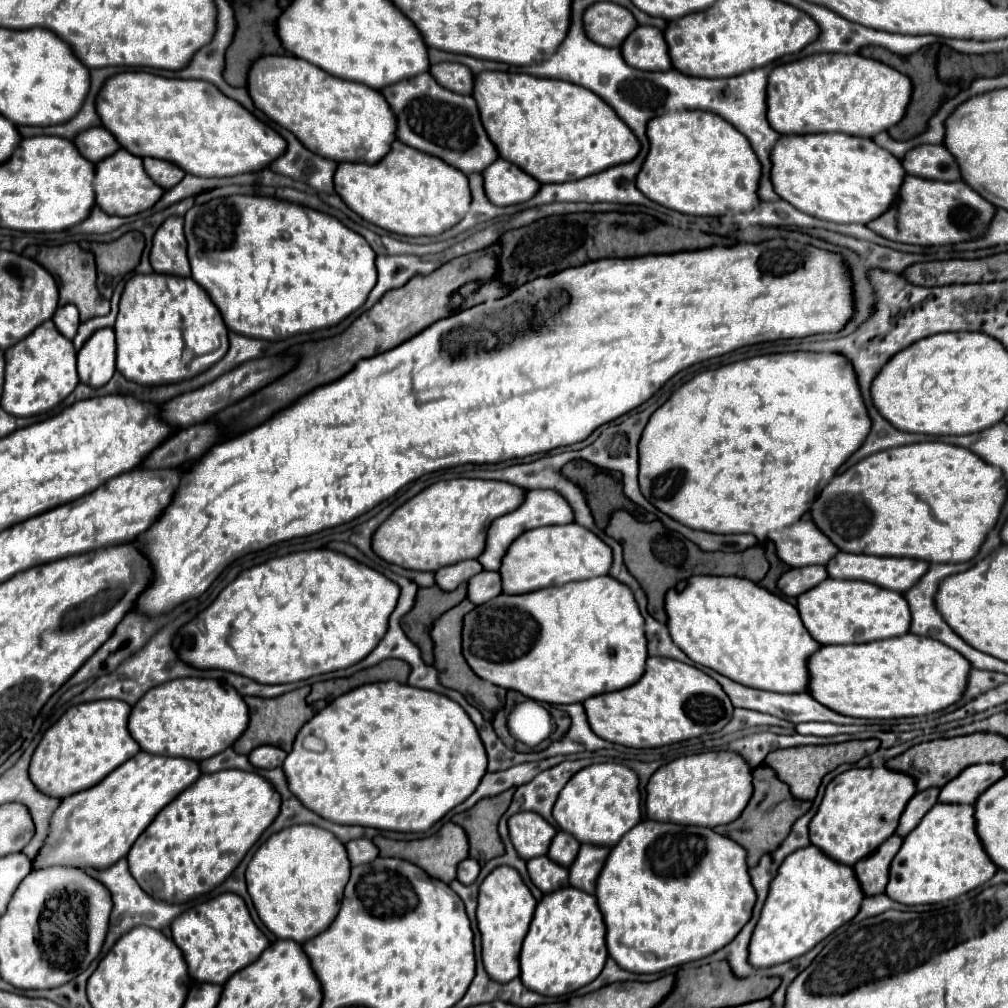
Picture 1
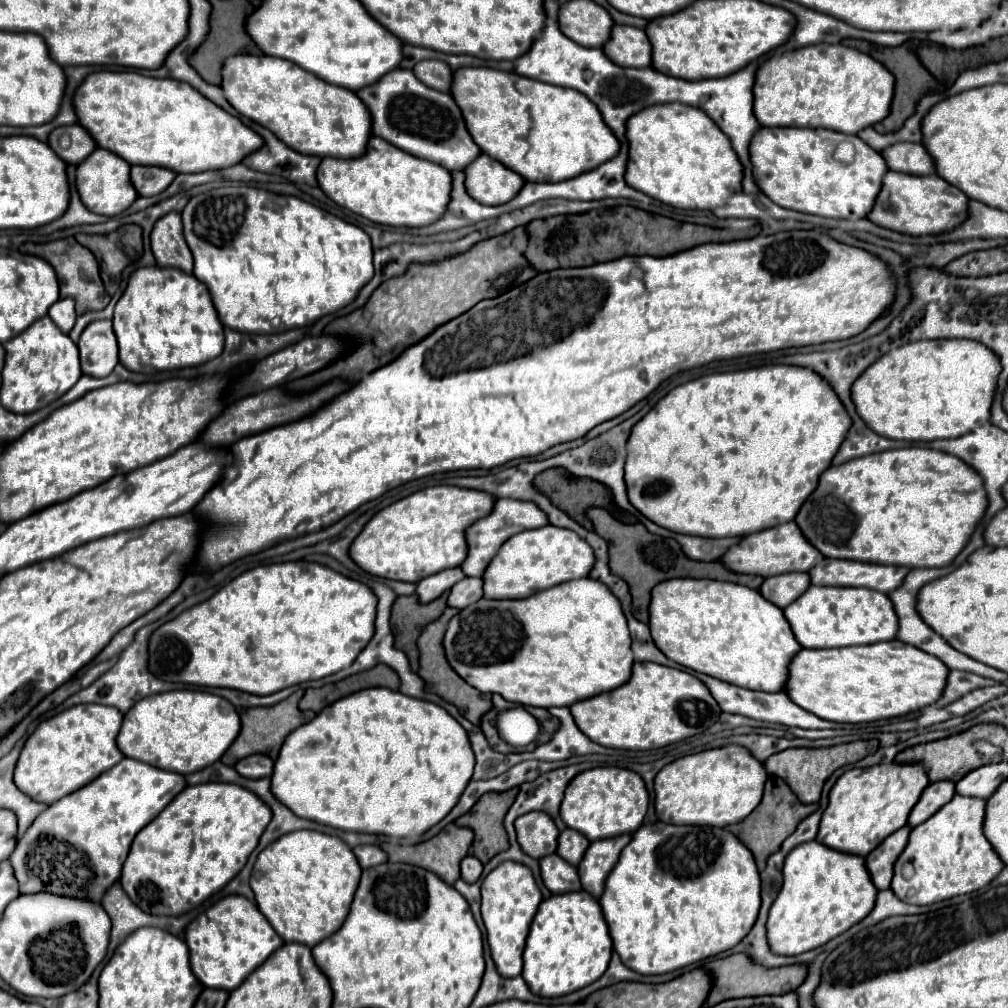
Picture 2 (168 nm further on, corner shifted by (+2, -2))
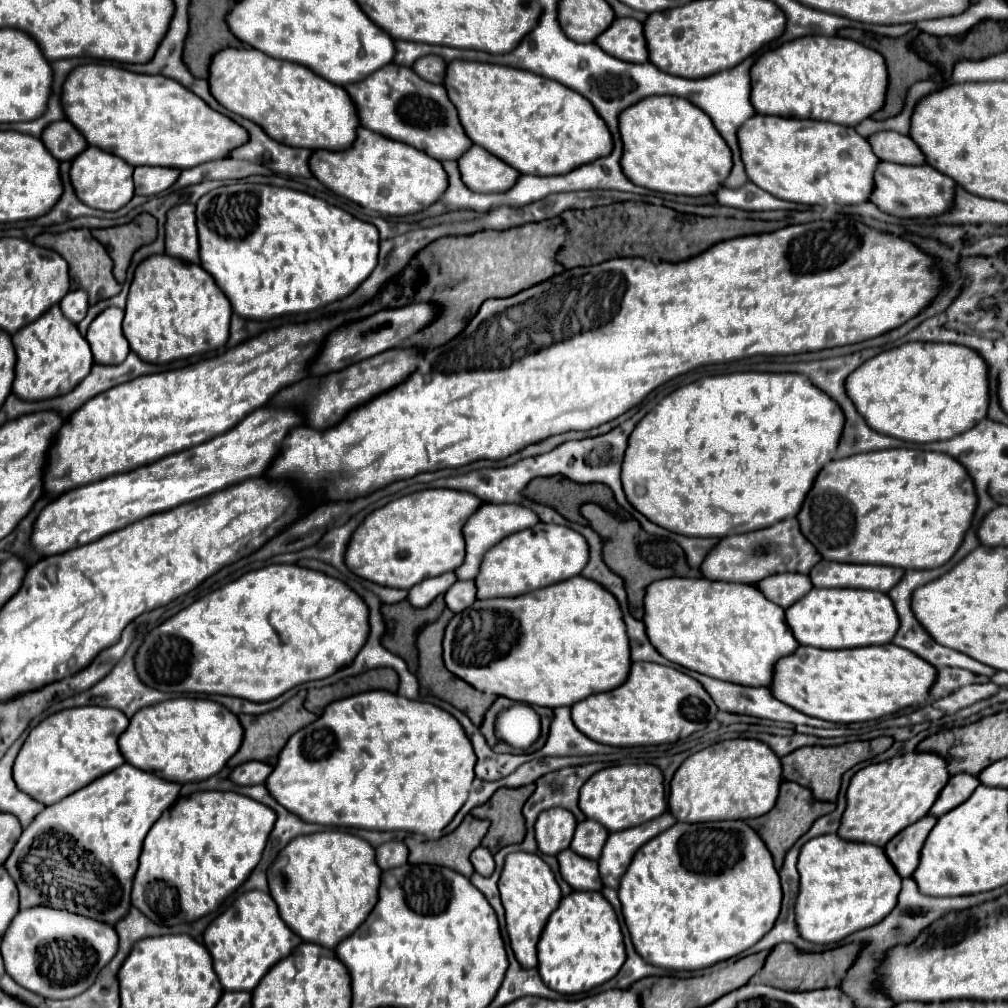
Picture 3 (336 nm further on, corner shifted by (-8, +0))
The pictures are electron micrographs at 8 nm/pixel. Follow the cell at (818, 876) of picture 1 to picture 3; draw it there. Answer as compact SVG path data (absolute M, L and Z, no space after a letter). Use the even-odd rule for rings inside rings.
M836 833L820 835L810 839L798 859L798 871L800 871L800 895L796 899L796 923L798 931L804 939L812 943L836 943L854 931L872 927L874 923L880 923L898 903L898 891L902 887L900 875L894 871L894 865L890 859L886 859L886 851L872 843L856 843L846 841L838 837Z

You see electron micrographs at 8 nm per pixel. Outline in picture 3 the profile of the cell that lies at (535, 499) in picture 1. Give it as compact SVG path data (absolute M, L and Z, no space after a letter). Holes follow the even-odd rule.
M484 503L480 505L470 517L468 521L464 523L462 527L462 535L464 535L464 543L466 543L466 557L464 557L464 563L454 571L454 575L458 575L458 581L466 581L466 579L474 579L478 575L478 569L480 569L480 561L484 557L484 553L500 543L504 537L516 533L516 531L522 531L522 529L528 529L528 527L534 527L538 523L538 515L534 515L534 511L522 507L522 505L510 505L510 503L504 503L504 505L492 505L492 503Z

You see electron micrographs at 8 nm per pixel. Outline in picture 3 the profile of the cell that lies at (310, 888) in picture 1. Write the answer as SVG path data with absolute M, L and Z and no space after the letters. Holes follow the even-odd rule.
M322 831L292 839L280 855L288 859L282 871L286 881L284 875L268 875L270 895L278 903L280 917L304 941L334 949L366 921L378 901L382 869L374 859L374 847L344 831Z

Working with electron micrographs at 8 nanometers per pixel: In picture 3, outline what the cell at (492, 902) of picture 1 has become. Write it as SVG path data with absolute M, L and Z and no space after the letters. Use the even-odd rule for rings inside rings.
M510 853L506 857L504 871L498 881L502 905L506 909L506 929L510 935L510 945L514 949L516 959L522 963L522 967L536 967L536 943L540 939L540 933L552 915L552 911L558 907L562 899L560 885L546 861L542 861L534 853Z

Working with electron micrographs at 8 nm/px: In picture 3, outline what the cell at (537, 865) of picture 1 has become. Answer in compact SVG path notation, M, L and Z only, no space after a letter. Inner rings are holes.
M566 849L558 855L558 863L560 863L560 875L564 877L568 885L572 885L572 889L576 891L600 891L602 889L602 879L598 875L596 861L590 861Z

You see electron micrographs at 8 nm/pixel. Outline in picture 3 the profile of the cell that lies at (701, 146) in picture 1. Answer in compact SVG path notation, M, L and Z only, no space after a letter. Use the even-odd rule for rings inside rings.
M674 95L646 97L640 103L634 103L634 107L626 107L626 111L620 111L618 129L624 145L620 159L622 171L624 175L628 175L628 179L634 185L660 193L674 193L674 195L706 195L706 193L714 193L714 189L720 189L722 181L730 173L732 153L728 145L714 129L710 117L682 97L674 97Z

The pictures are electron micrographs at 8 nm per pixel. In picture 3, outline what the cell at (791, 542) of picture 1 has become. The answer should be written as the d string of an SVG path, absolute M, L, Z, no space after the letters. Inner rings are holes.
M790 517L766 529L758 529L744 535L722 537L718 541L718 547L714 547L714 551L706 555L706 561L702 561L700 571L710 581L732 581L732 583L756 585L764 577L770 577L776 573L806 573L808 575L810 569L820 559L822 557L812 547L812 543L800 533L800 525L796 517Z

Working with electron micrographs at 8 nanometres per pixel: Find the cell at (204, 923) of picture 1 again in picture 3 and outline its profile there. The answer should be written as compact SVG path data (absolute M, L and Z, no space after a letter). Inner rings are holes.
M266 891L242 893L204 933L204 945L214 959L214 971L226 991L252 991L262 975L300 943L302 939L282 921L276 901Z

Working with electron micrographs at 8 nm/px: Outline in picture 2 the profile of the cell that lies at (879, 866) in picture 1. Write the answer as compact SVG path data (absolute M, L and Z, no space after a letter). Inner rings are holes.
M906 825L906 827L898 829L896 833L892 833L888 839L884 839L872 853L866 855L866 869L868 869L872 883L878 891L890 887L894 861L898 859L898 855L906 847L908 835L910 835L910 829Z

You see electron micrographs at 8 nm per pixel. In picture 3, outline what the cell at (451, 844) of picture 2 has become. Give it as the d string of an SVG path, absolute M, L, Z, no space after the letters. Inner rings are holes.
M466 815L460 827L444 837L436 845L422 843L410 849L410 863L432 863L454 869L466 877L474 873L470 863L470 853L480 845L488 831L490 821Z

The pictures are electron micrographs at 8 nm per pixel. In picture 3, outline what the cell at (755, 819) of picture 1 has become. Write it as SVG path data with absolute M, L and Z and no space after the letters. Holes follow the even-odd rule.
M784 781L780 785L780 795L778 795L778 801L776 801L774 809L770 813L758 817L758 819L748 819L746 823L764 839L766 847L770 849L770 853L774 857L776 869L782 869L786 851L812 827L812 823L818 817L830 813L832 809L834 809L834 803L822 803L822 801L818 801L818 809L816 809L816 801L814 801L810 789L806 789L806 787L798 785L798 783L792 783L792 781Z

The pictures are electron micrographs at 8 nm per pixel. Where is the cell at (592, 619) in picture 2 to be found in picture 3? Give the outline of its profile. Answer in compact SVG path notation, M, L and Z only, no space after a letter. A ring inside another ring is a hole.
M582 575L578 577L570 577L566 581L548 585L544 589L520 595L520 597L512 597L512 599L486 599L486 601L474 601L468 609L456 613L448 625L446 625L446 633L444 633L444 665L450 673L454 673L456 677L460 677L462 681L466 681L468 685L472 685L474 689L488 693L488 695L502 695L508 697L512 701L518 703L526 703L526 705L538 705L538 707L562 707L562 705L574 705L594 693L604 693L604 691L612 691L614 687L622 685L628 677L630 671L630 645L628 645L628 635L626 635L626 625L622 621L622 611L620 605L616 601L616 597L612 593L608 593L602 585L598 585L592 579L586 579Z

